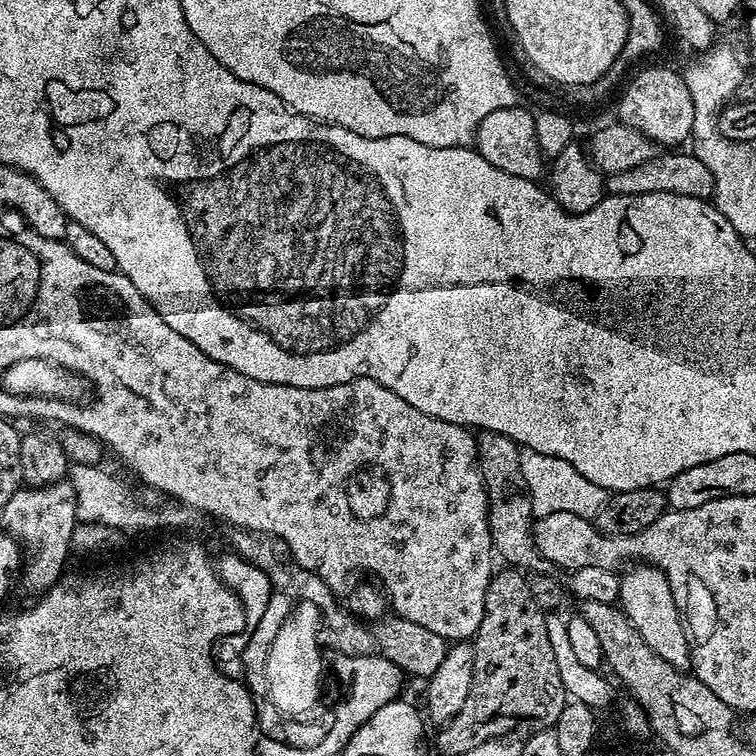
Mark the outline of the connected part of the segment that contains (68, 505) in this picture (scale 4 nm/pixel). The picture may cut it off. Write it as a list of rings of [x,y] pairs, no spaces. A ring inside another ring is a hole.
[[[66,478],[41,488],[21,486],[14,498],[6,502],[2,516],[8,535],[15,538],[27,553],[22,564],[23,575],[28,575],[24,580],[25,586],[35,594],[47,592],[65,575],[64,563],[68,560],[68,552],[73,551],[72,535],[78,523],[74,486]]]

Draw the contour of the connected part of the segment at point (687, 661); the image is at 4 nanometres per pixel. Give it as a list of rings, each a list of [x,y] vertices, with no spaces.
[[[641,563],[640,568],[632,568],[620,577],[619,607],[628,616],[628,621],[642,634],[646,646],[658,654],[658,658],[666,658],[670,666],[684,670],[692,663],[690,646],[684,629],[684,619],[680,616],[678,602],[674,602],[674,590],[670,590],[670,582],[666,582],[666,574],[651,564]]]

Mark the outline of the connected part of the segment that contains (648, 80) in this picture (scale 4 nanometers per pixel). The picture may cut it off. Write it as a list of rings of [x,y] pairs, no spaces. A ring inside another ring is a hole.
[[[648,68],[634,76],[619,93],[619,123],[646,134],[646,138],[650,138],[657,146],[683,145],[680,143],[683,140],[685,143],[691,137],[694,119],[693,99],[690,98],[683,75],[677,69],[675,72],[672,68]]]

